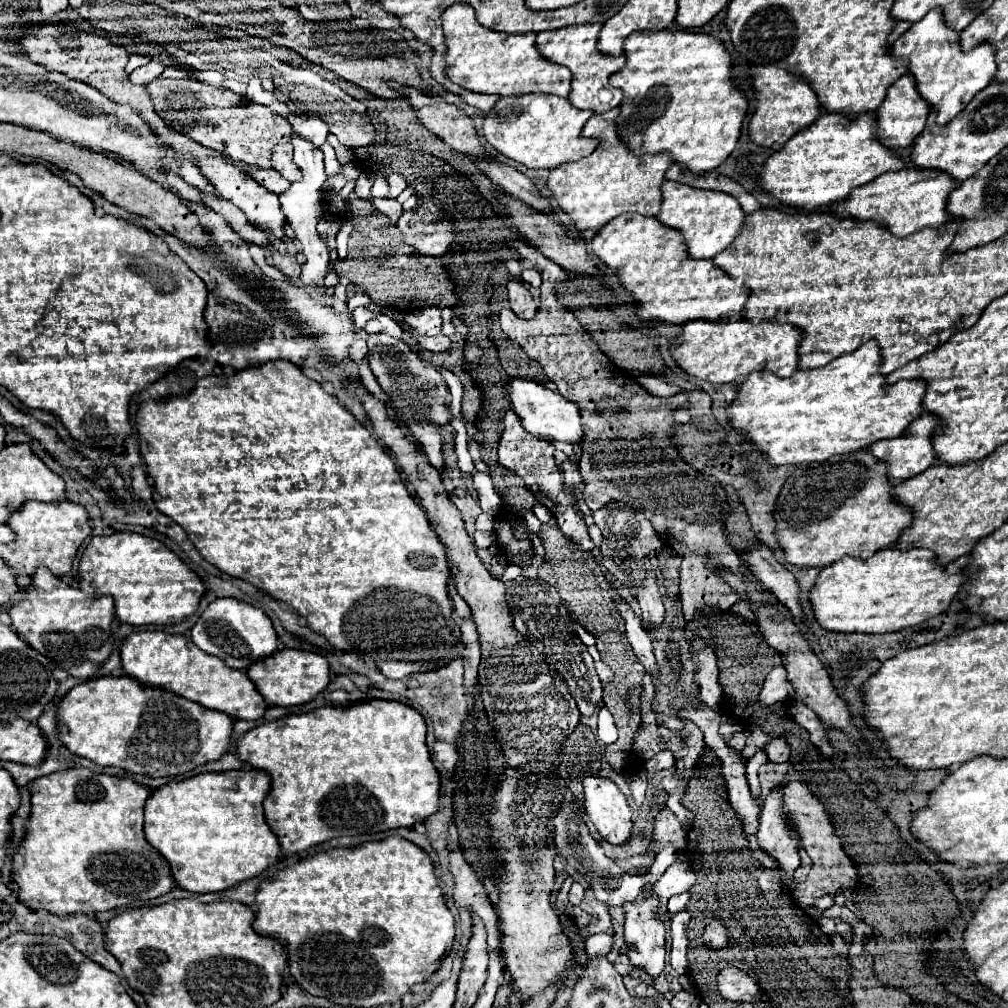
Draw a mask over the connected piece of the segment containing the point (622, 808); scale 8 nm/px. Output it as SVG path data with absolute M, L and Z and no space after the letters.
M589 775L583 781L585 811L595 823L601 837L613 845L629 839L633 827L633 811L619 787L605 777Z

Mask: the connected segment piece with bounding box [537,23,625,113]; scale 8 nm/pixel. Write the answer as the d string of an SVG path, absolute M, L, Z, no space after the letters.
M583 23L583 27L561 27L559 31L541 31L537 35L537 47L539 53L559 65L565 65L573 73L573 83L571 83L571 95L569 101L577 109L591 109L595 113L609 111L611 107L617 107L623 99L623 91L617 87L609 85L609 77L619 71L625 65L625 57L611 57L603 55L597 49L597 35L601 31L603 23Z

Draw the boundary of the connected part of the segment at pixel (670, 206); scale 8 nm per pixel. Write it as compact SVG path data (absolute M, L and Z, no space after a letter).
M665 181L661 185L663 191L663 205L657 215L661 223L667 223L667 227L675 227L685 235L689 255L695 259L711 259L725 247L729 247L735 241L735 235L743 229L745 223L745 211L739 205L737 197L723 193L723 191L707 191L707 189L695 189L685 183L677 181Z

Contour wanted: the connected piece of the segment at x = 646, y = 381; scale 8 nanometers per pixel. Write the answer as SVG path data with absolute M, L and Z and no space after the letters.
M641 377L639 383L641 383L651 395L657 395L657 397L671 397L671 395L675 395L675 393L681 391L681 389L675 387L675 385L665 383L661 377L651 377L651 379L649 379L649 377Z

